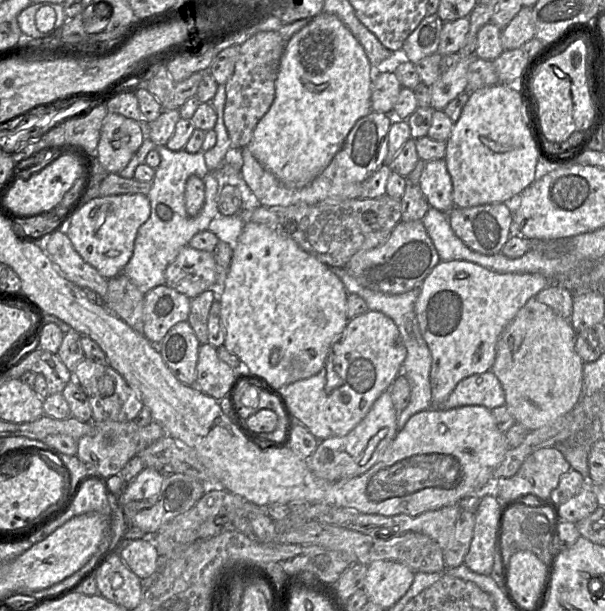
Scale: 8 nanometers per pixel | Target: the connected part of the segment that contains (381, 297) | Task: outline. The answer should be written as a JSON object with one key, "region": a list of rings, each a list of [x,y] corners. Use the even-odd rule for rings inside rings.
{"region":[[[330,267],[331,270],[341,279],[348,294],[357,294],[367,303],[368,309],[379,311],[390,317],[397,325],[406,347],[407,355],[402,365],[402,372],[409,380],[411,387],[411,398],[408,406],[401,412],[398,412],[397,427],[401,430],[407,421],[416,413],[433,407],[431,395],[430,371],[432,364],[431,351],[421,334],[415,312],[415,304],[419,295],[419,287],[401,294],[386,294],[374,291],[363,286],[347,269],[340,267]]]}

